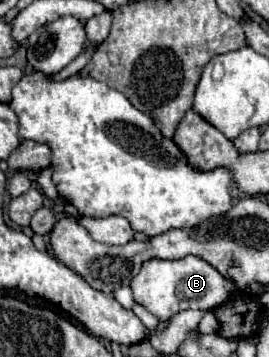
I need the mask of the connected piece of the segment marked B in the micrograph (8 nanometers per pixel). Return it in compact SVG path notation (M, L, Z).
M192 254L178 260L152 258L142 266L138 276L134 276L130 286L134 292L134 300L146 306L160 320L164 320L166 316L174 316L180 310L210 310L228 300L236 290L232 280L224 278L214 266Z

